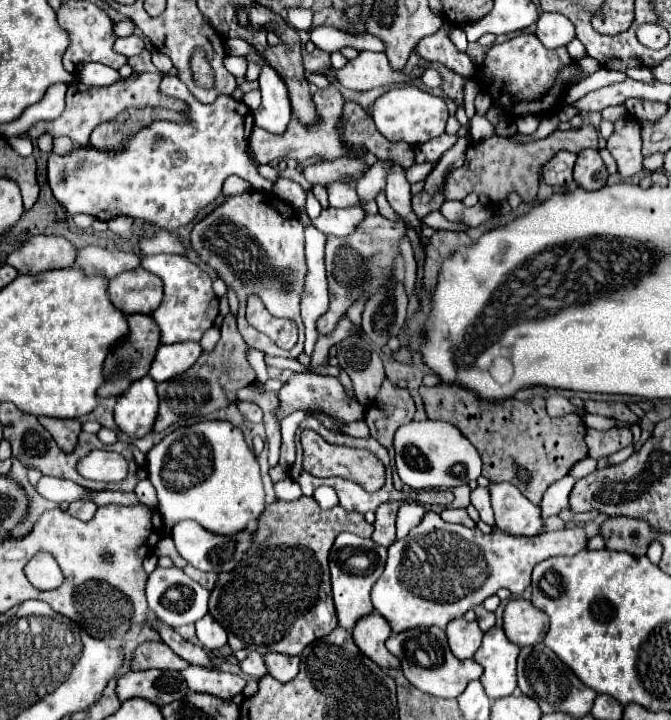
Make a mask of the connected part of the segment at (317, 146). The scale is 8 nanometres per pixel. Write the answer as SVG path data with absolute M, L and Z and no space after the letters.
M329 85L327 89L319 89L313 95L313 103L315 103L317 117L319 117L317 123L303 125L303 123L299 123L297 117L293 117L289 127L287 127L287 131L281 133L281 135L273 135L273 133L267 133L263 129L253 127L251 137L249 137L249 147L255 153L255 159L259 163L269 163L269 161L281 159L281 157L293 157L297 161L305 161L309 157L321 157L321 159L333 161L333 159L339 159L339 157L355 153L355 147L351 147L345 141L341 141L341 133L339 133L339 121L341 121L343 105L345 105L343 95L333 85Z

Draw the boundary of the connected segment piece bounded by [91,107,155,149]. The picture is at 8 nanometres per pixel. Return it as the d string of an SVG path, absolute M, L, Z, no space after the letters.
M127 109L117 119L109 123L101 123L99 129L91 133L91 147L93 149L119 149L127 137L137 133L141 127L151 125L155 121L153 109Z

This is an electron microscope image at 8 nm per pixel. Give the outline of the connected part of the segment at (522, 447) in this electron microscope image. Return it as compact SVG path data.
M439 383L435 387L421 385L419 393L423 397L429 419L435 419L435 421L439 419L455 425L477 447L483 459L483 477L491 479L493 483L501 483L501 481L513 483L533 505L541 503L545 489L553 481L565 477L577 461L587 457L587 445L583 441L587 427L583 419L575 413L563 415L563 417L549 417L545 411L543 397L531 397L529 401L519 401L515 397L507 397L503 401L483 401L469 389L463 389L461 385L447 385L447 383Z

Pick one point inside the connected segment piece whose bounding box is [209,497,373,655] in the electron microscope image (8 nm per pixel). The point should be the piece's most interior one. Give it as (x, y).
(278, 598)

